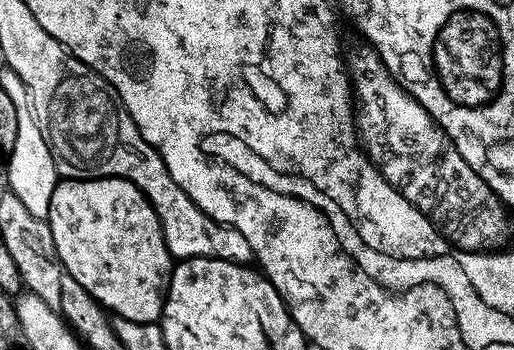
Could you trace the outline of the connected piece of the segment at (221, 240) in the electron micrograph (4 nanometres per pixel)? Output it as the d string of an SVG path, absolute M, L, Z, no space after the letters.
M142 173L136 185L154 207L164 232L164 242L173 258L213 257L232 261L235 265L248 265L253 260L252 248L250 243L246 243L246 235L228 225L217 225L211 221L186 195L186 191L178 187L178 183L170 183L164 191L158 191L158 187Z

